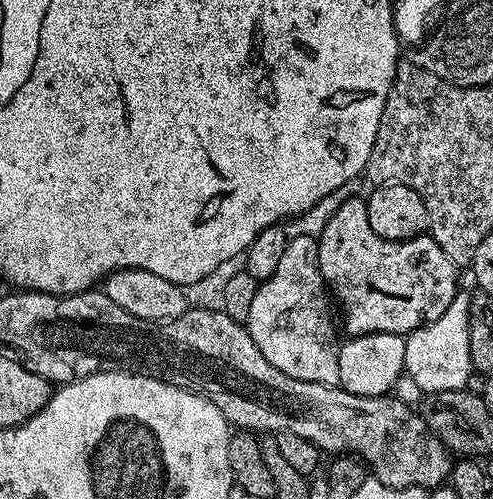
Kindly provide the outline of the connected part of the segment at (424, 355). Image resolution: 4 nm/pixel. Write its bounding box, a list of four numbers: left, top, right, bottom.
[404,292,474,395]

